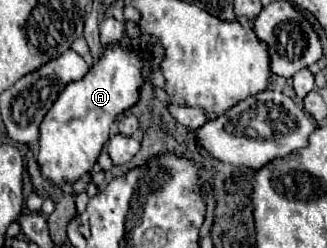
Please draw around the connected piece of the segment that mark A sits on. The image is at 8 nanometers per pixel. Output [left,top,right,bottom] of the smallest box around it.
[37,47,143,183]

